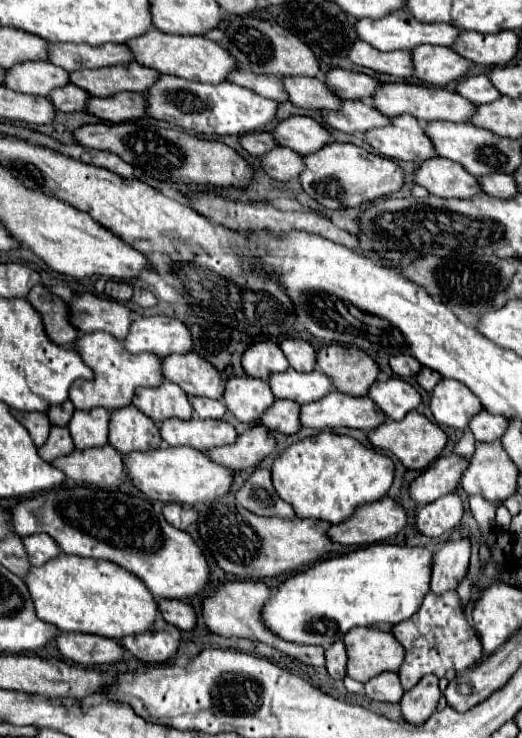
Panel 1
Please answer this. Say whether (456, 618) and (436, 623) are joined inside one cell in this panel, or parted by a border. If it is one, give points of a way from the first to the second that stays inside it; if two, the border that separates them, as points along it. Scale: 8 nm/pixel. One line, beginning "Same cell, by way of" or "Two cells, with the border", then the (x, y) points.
Same cell, by way of (447, 612)

